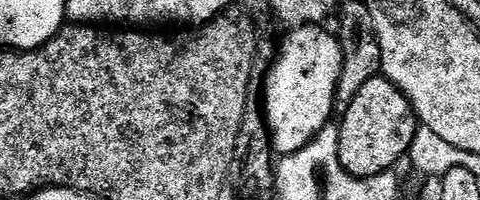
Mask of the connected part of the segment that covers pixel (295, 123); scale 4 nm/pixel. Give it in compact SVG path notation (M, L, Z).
M324 25L298 26L288 31L285 42L280 43L277 58L263 79L265 98L263 97L263 113L265 125L269 128L269 137L273 149L278 155L293 154L300 150L314 134L323 126L330 125L332 114L335 114L337 101L337 85L341 75L343 56L341 44L336 33L325 31Z

